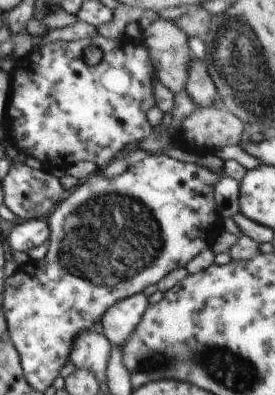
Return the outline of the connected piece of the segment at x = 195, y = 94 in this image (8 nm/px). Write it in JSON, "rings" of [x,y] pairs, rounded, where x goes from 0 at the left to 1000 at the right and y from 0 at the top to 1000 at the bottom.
{"rings":[[[705,142],[695,147],[687,192],[680,192],[680,215],[669,228],[716,271],[793,268],[796,241],[778,205],[760,192],[753,172],[735,167],[735,159],[724,147]]]}

